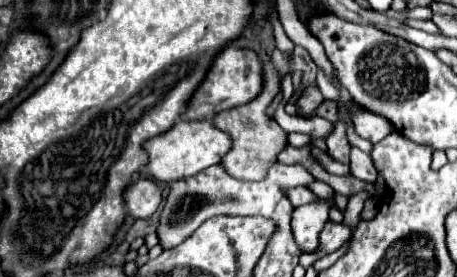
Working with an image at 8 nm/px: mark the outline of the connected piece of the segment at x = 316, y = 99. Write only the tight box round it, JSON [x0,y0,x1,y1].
[295,86,325,118]

